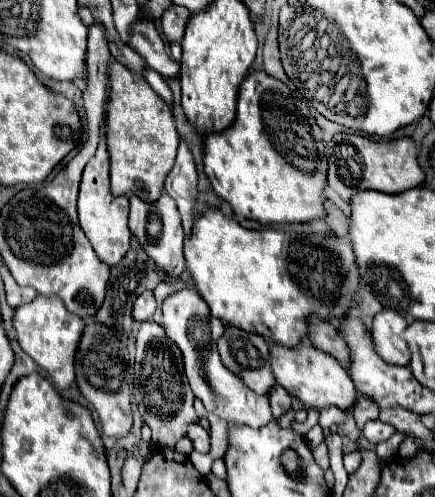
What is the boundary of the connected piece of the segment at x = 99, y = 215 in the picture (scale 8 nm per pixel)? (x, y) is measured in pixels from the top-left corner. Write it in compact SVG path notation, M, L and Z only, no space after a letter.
M102 123L102 139L96 155L84 167L80 195L78 195L78 219L84 235L88 237L94 253L106 265L116 265L130 247L130 229L128 229L128 197L112 197L108 187L108 151L104 143L104 123Z

